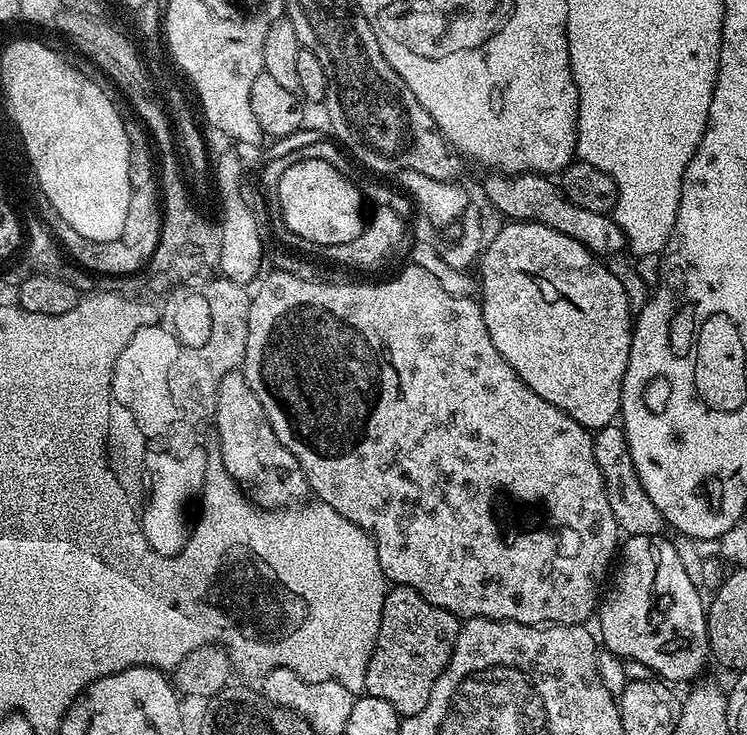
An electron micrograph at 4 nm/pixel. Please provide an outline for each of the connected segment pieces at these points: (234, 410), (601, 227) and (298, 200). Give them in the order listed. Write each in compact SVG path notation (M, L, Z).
M243 371L230 372L222 378L218 386L215 416L225 473L240 485L248 500L259 508L282 509L299 505L307 497L304 495L309 495L308 479L300 469L298 458L294 458L294 454L290 454L290 450L278 442L278 434L274 434L274 426L270 426L270 418L266 418L266 410L262 410L262 402L258 402L254 390L250 390L250 382L246 382Z
M520 172L516 176L492 174L489 177L484 184L484 192L488 195L487 203L509 221L525 220L550 226L550 230L558 230L558 234L566 234L566 238L582 242L582 246L591 250L593 256L607 258L625 251L624 231L615 218L607 212L594 214L594 210L582 210L582 206L574 206L574 202L566 198L555 179L539 172Z
M312 160L295 163L278 182L282 217L293 237L306 243L341 244L358 238L366 223L365 201L361 189L349 177L335 169L330 162Z

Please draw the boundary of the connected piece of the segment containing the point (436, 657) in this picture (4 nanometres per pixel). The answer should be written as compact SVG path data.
M405 584L389 587L384 593L376 648L366 666L364 692L383 698L401 717L413 716L430 702L430 690L450 662L452 648L460 633L461 621L452 612L434 606Z

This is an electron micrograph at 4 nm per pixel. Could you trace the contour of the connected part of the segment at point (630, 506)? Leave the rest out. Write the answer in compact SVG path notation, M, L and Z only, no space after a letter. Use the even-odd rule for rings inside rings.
M619 423L607 424L604 428L595 429L592 445L594 458L602 470L602 478L606 486L606 498L610 502L610 510L614 510L616 525L621 533L628 536L658 536L665 531L664 516L650 502L650 494L642 486L638 478L638 470L634 470L634 458L630 458L630 446L626 442L626 434Z

